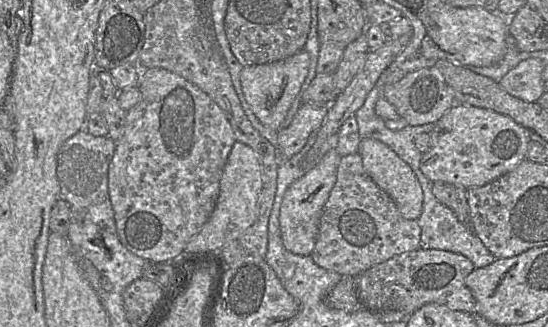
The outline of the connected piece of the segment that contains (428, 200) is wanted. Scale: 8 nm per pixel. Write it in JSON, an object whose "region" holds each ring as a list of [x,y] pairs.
{"region":[[[412,167],[411,169],[423,192],[422,212],[417,218],[417,223],[421,229],[420,248],[444,250],[461,254],[468,258],[475,268],[485,267],[495,261],[494,255],[484,246],[470,225],[461,222],[449,207],[437,200],[431,190],[431,181],[422,172],[415,171]]]}

